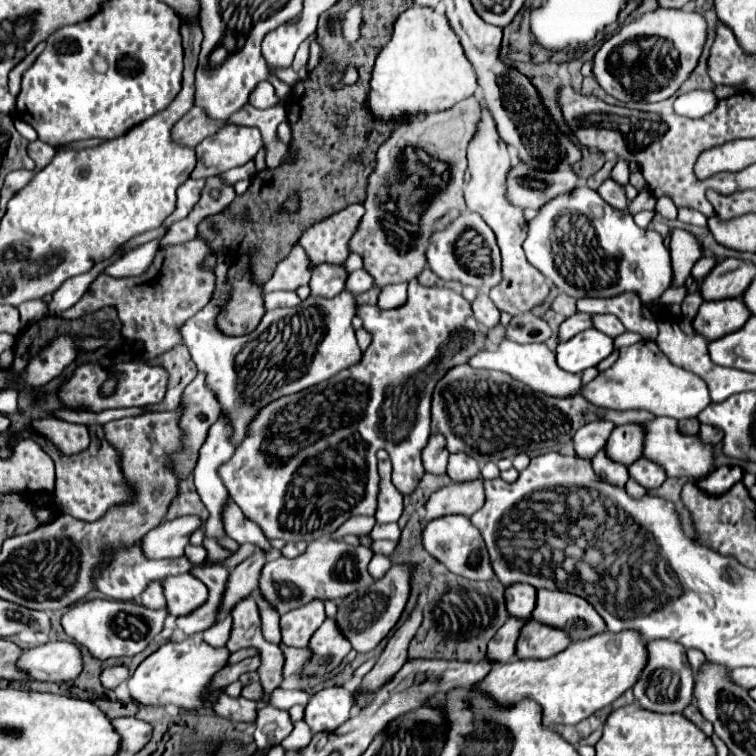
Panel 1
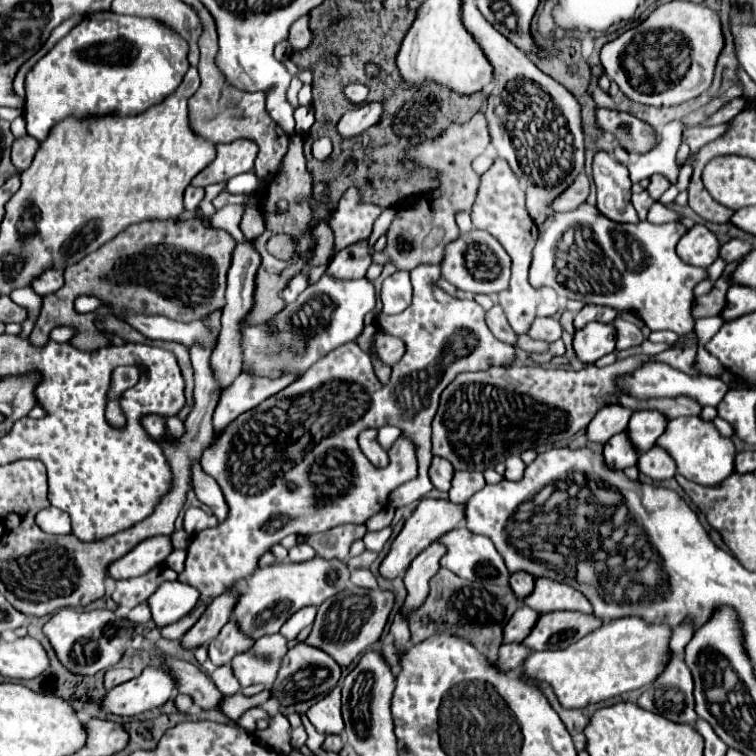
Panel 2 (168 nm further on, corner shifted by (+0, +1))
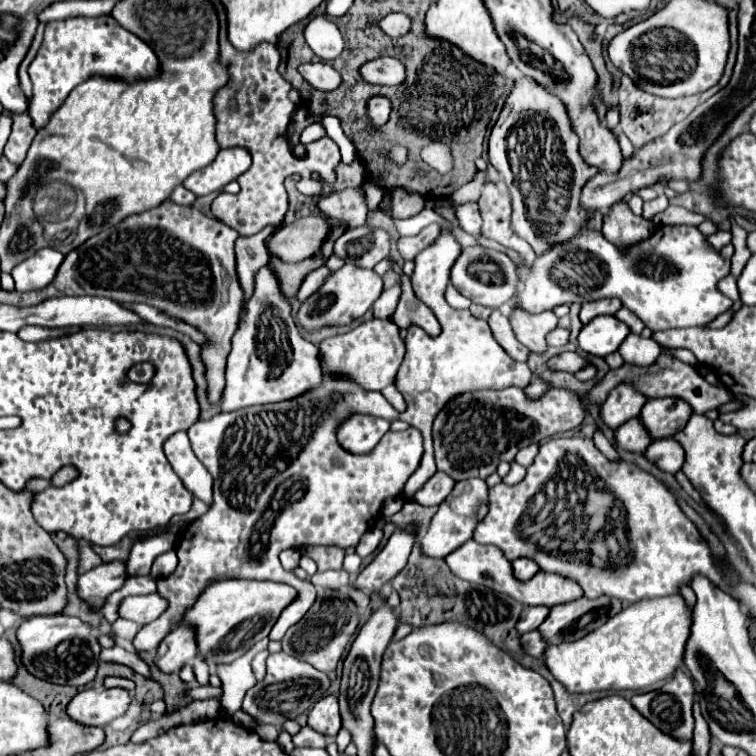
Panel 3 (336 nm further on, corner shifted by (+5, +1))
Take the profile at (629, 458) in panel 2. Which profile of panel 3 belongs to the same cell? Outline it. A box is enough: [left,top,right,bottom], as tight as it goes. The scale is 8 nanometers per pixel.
[616,417,652,453]

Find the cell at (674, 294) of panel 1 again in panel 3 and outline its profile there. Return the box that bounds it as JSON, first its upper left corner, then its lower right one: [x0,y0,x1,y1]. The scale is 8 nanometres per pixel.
[720,275,740,301]

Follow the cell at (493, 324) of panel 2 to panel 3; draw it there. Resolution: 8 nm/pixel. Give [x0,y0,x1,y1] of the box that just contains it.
[488,311,530,361]

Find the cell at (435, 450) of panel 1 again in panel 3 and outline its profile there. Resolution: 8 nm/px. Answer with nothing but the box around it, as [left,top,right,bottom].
[412,471,454,505]

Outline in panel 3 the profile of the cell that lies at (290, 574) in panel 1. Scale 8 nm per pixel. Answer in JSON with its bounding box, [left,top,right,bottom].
[180,579,296,669]

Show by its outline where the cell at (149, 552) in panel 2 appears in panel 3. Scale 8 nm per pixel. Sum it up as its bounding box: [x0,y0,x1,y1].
[76,561,126,601]

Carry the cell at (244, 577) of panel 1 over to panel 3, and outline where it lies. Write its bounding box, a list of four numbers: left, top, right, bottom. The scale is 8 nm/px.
[154,627,196,673]

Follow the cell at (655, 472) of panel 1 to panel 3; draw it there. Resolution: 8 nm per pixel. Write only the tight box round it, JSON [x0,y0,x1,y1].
[644,437,684,473]

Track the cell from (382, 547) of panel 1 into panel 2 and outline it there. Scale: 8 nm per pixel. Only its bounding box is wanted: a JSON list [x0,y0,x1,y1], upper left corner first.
[347,551,377,569]

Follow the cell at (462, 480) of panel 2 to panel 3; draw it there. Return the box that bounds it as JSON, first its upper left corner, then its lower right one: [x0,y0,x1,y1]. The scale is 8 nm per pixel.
[422,479,488,557]

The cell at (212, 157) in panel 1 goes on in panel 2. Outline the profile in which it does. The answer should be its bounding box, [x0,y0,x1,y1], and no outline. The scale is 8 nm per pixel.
[193,139,257,187]

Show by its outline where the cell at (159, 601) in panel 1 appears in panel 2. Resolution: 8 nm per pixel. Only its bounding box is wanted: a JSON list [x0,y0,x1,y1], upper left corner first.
[127,601,151,623]

